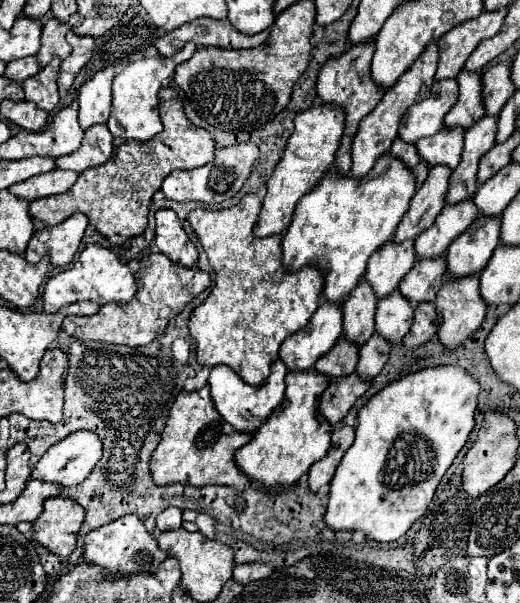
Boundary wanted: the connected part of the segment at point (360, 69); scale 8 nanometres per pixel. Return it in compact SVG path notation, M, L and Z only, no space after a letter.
M368 42L368 44L360 44L360 46L352 46L350 50L346 50L342 56L338 58L332 58L328 60L320 74L318 74L318 84L316 84L316 92L320 96L320 100L324 104L334 104L338 108L344 110L346 114L346 122L344 122L344 136L340 140L340 148L336 152L336 172L338 174L348 174L350 172L350 166L352 166L352 158L350 158L350 148L352 148L352 138L360 126L360 120L364 116L368 116L374 106L380 102L384 90L378 88L372 78L370 78L370 60L372 60L372 54L374 54L374 44Z

